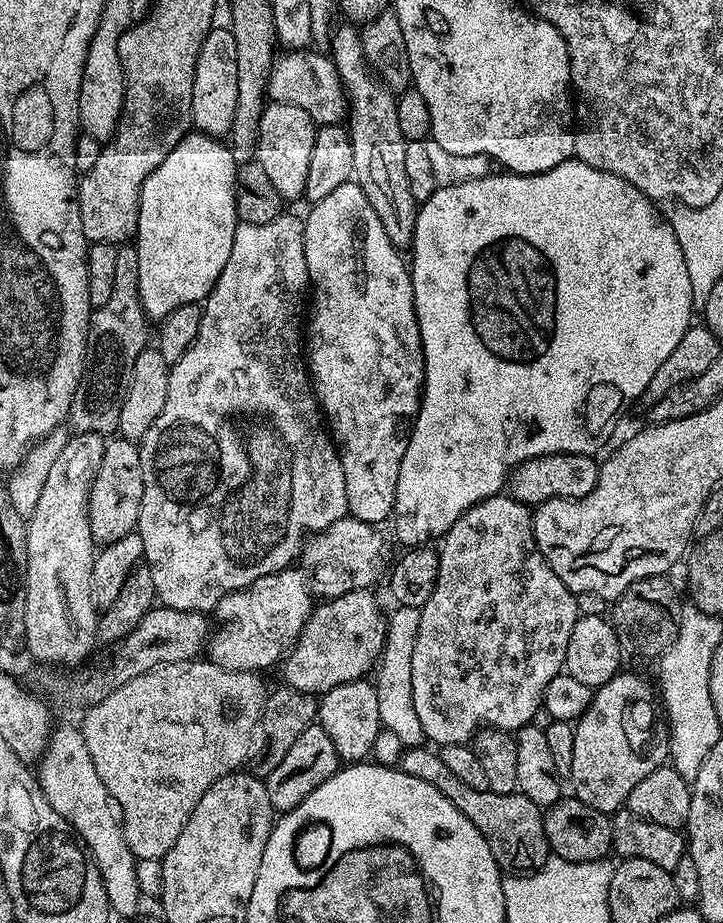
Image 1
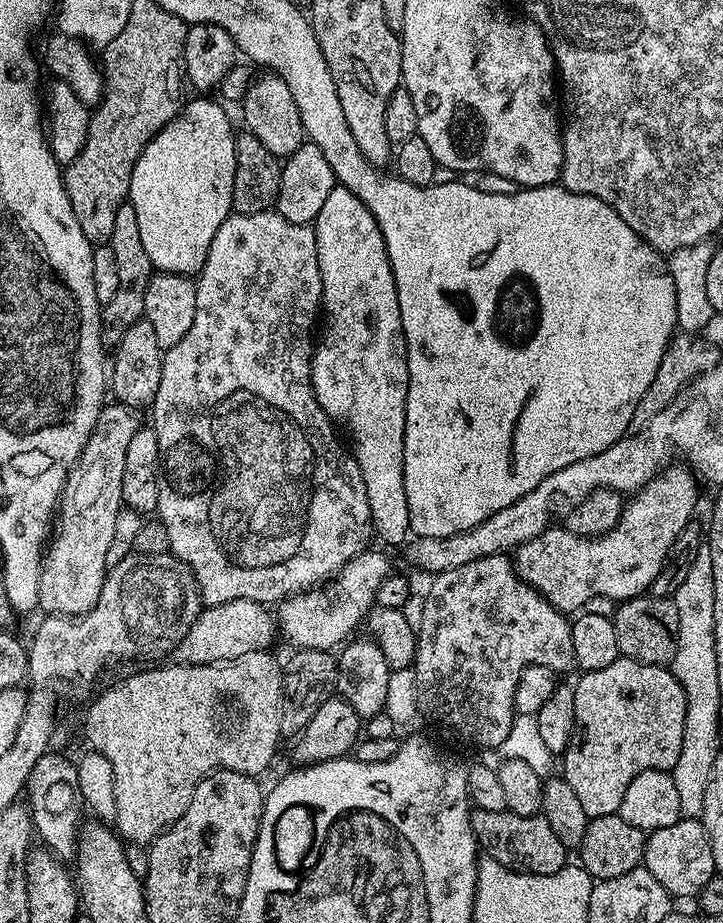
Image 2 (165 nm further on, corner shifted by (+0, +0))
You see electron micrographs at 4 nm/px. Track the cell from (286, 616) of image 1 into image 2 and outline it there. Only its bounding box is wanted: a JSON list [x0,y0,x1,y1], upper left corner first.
[278,550,393,650]

